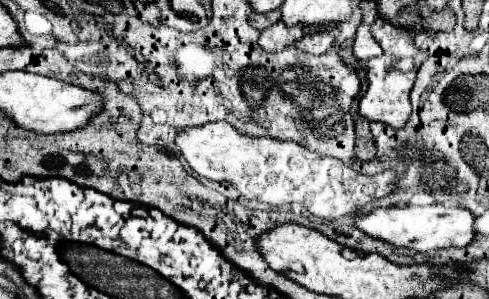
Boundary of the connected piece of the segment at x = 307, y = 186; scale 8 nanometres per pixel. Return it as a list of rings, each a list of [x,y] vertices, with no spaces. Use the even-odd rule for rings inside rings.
[[[208,122],[204,126],[184,128],[178,132],[174,144],[190,168],[200,176],[232,182],[246,198],[260,202],[300,202],[310,214],[326,220],[336,220],[348,214],[354,216],[364,204],[378,200],[396,188],[394,170],[364,176],[354,172],[348,164],[312,152],[310,148],[298,146],[296,142],[242,136],[234,132],[234,128],[230,128],[226,122]]]

